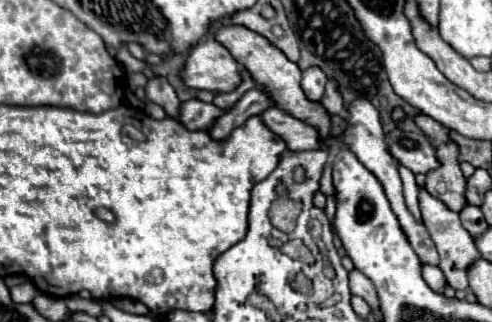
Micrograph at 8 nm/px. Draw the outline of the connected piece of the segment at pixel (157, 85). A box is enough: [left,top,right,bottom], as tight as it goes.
[145,75,179,117]

